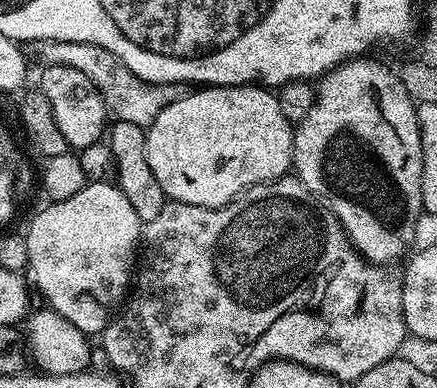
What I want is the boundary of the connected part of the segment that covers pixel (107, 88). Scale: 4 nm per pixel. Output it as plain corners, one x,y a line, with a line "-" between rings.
35,40
29,45
29,55
39,60
39,65
51,68
52,66
72,66
72,70
80,70
92,86
101,94
106,103
109,115
114,120
136,122
136,126
146,128
153,122
160,110
164,110
173,100
183,95
181,84
153,84
140,79
116,54
108,54
100,46
92,46
88,42
60,42
59,40

